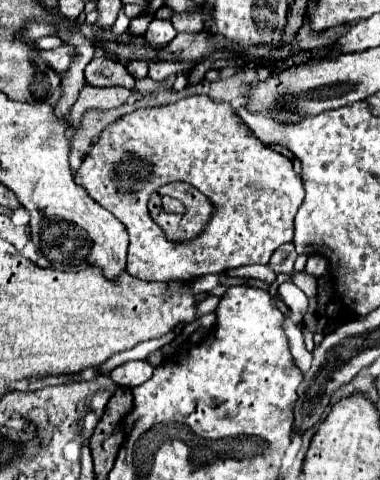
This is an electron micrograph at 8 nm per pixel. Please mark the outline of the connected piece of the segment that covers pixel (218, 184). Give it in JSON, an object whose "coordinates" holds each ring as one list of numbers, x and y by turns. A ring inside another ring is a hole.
{"coordinates":[[188,96,188,98,182,98,182,100,178,100,178,102,174,102,174,104,168,104,168,106,142,108,142,110,136,110,136,112,128,114,128,116,122,116,118,122,110,124,110,126,102,132,100,140,92,146,92,150,90,150,88,156,84,158,82,166,78,168,74,180,76,180,76,184,80,184,80,186,88,192,88,196,90,196,92,200,96,200,102,208,110,210,110,212,126,226,128,236,130,236,128,268,126,268,126,270,128,270,134,278,152,280,152,282,196,280,196,278,206,276,206,274,226,272,226,270,230,270,230,268,238,268,238,266,246,266,246,264,268,264,270,256,274,254,274,250,276,250,278,246,282,246,282,244,286,244,286,242,292,242,292,238,294,238,294,216,296,216,296,212,298,212,298,208,300,208,300,204,302,204,302,200,304,200,302,178,300,178,300,174,294,172,292,162,290,162,286,156,282,156,282,154,278,154,278,152,266,148,266,144,262,144,260,140,256,140,256,136,252,136,252,134,244,128,244,124,240,124,240,120,236,120,236,116,232,116,232,106,230,106,230,104,214,102,214,100,210,100,208,96],[168,182,188,182,188,184,194,184,204,196,208,196,208,200,212,200,212,204,214,204,214,208,216,208,210,220,208,220,208,224,206,224,204,230,200,232,200,236,196,236,196,238,192,238,192,240,186,240,186,242,172,242,172,250,170,250,170,252,166,252,166,236,164,236,162,228,160,228,154,220,150,220,148,206,146,206,146,204,148,204,148,190,156,190,156,188,160,188,160,186,164,186,164,184,168,184],[172,264,174,264,174,272,166,272]]}

